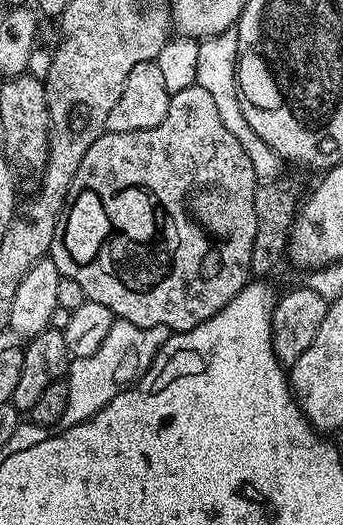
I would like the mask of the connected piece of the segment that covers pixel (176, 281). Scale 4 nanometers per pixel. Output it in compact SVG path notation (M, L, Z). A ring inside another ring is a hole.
M196 84L190 85L185 87L185 91L177 91L171 94L169 111L165 115L165 119L161 119L161 123L157 123L157 127L149 127L145 131L121 131L120 133L108 133L105 131L97 139L97 143L93 143L93 147L89 147L89 151L85 151L85 159L81 159L81 167L77 167L77 175L73 175L73 183L69 187L69 195L67 196L67 202L63 205L63 213L57 219L57 231L53 231L53 243L51 244L49 259L57 267L60 277L73 279L73 283L78 283L81 291L85 291L87 300L93 303L101 303L101 307L109 307L111 314L120 321L137 323L137 327L157 327L160 325L169 331L192 329L201 323L205 323L205 319L217 315L217 311L221 311L227 306L243 290L243 286L248 284L249 274L251 273L251 256L253 255L253 235L257 235L257 211L253 211L253 195L256 188L257 178L253 171L253 163L249 163L249 155L245 155L245 150L241 147L241 143L237 143L237 138L233 136L233 131L229 131L225 128L225 123L221 123L221 115L217 115L217 107L213 103L213 95L209 95L209 91L205 91L205 87Z

